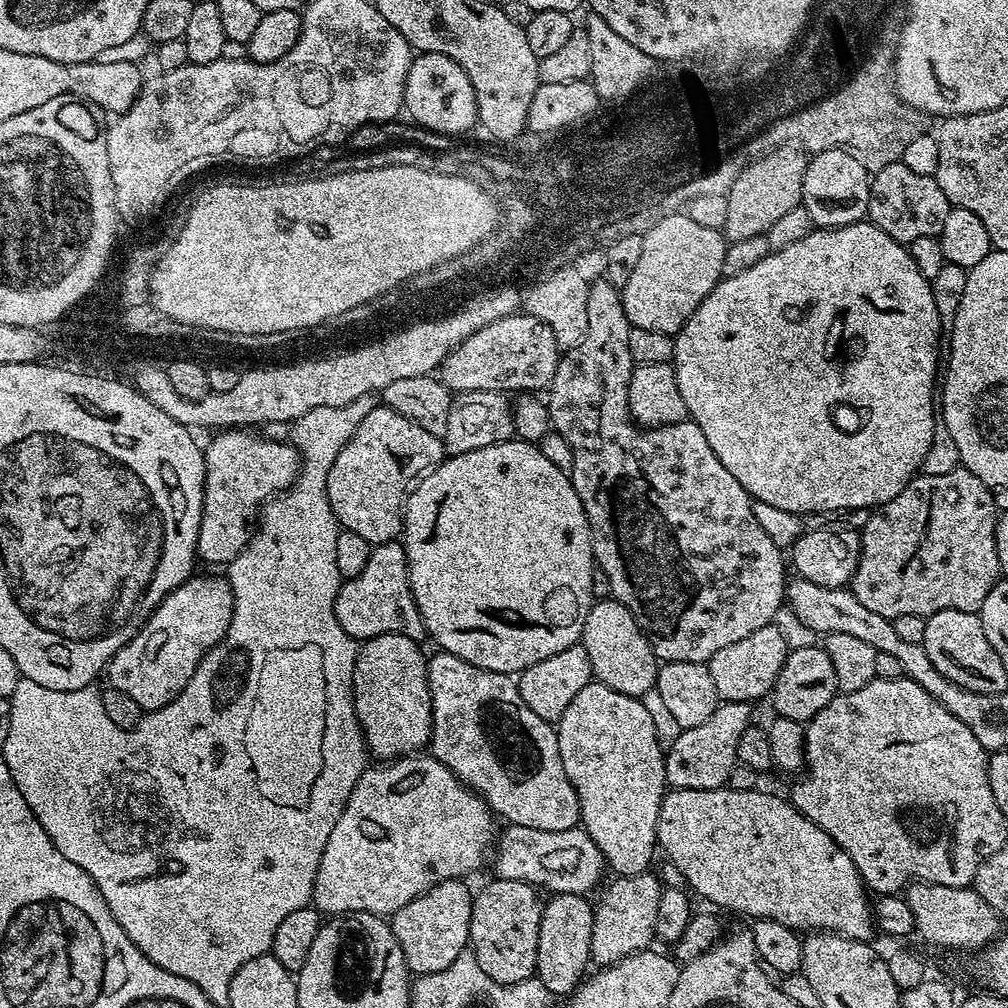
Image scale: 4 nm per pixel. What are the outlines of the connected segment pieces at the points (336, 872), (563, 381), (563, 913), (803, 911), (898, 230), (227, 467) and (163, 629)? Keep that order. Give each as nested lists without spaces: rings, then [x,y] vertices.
[[[413,754],[377,764],[380,764],[377,768],[375,766],[365,768],[362,778],[358,778],[338,822],[334,822],[334,830],[330,830],[330,838],[326,838],[326,850],[322,850],[322,862],[318,862],[318,874],[314,878],[314,890],[312,891],[312,904],[317,912],[327,914],[329,917],[343,916],[345,912],[369,912],[375,916],[391,917],[393,912],[402,910],[406,902],[430,890],[434,885],[447,880],[464,880],[471,872],[478,871],[483,866],[484,859],[487,856],[489,859],[494,848],[494,841],[498,836],[497,821],[488,803],[477,792],[473,792],[471,788],[464,785],[446,766],[442,766],[442,762],[438,762],[435,756]]]
[[[606,278],[592,280],[590,298],[586,300],[586,334],[578,346],[567,349],[558,362],[558,370],[554,370],[554,378],[546,389],[546,403],[548,413],[552,419],[552,427],[566,442],[570,442],[570,450],[574,454],[572,463],[572,485],[586,510],[588,525],[592,531],[592,558],[595,567],[606,572],[610,580],[611,599],[622,602],[630,614],[638,622],[638,626],[648,635],[650,646],[654,650],[657,661],[670,663],[690,662],[707,665],[708,659],[718,650],[726,646],[734,646],[734,642],[742,642],[742,638],[750,638],[754,630],[762,630],[762,626],[773,623],[778,610],[786,600],[786,568],[785,553],[758,526],[758,518],[754,518],[754,503],[742,482],[718,462],[718,454],[710,450],[710,442],[706,442],[706,434],[696,428],[696,423],[691,418],[662,426],[661,428],[642,428],[633,420],[628,409],[628,387],[630,374],[633,370],[632,355],[630,354],[630,330],[632,325],[626,318],[624,303],[620,297],[621,289]]]
[[[557,892],[543,901],[538,930],[536,976],[556,998],[567,997],[585,979],[590,968],[590,942],[594,934],[594,904],[587,895]]]
[[[723,786],[716,789],[678,789],[673,788],[665,791],[664,801],[660,804],[660,813],[658,814],[658,830],[656,831],[656,843],[661,853],[665,852],[667,863],[673,864],[680,871],[681,881],[693,893],[697,892],[704,900],[709,900],[717,909],[725,908],[728,912],[737,912],[740,916],[748,916],[752,920],[773,920],[782,922],[782,926],[795,928],[801,934],[811,934],[813,932],[837,932],[839,936],[848,936],[851,940],[871,941],[872,928],[874,932],[874,904],[870,897],[869,889],[864,886],[864,879],[858,874],[854,862],[850,862],[850,854],[846,850],[839,848],[826,834],[826,830],[819,828],[806,814],[799,812],[791,802],[791,799],[775,796],[772,792],[760,792],[753,790],[743,792]]]
[[[903,162],[886,166],[871,177],[867,219],[899,244],[906,246],[914,242],[914,238],[939,237],[951,209],[952,205],[946,194],[942,194],[942,186],[938,186],[935,176],[914,174],[914,170]]]
[[[217,431],[208,448],[206,444],[203,449],[204,505],[196,543],[197,557],[203,563],[205,560],[208,564],[221,566],[231,564],[251,540],[258,513],[265,501],[273,494],[287,493],[300,472],[300,454],[291,443],[267,440],[252,432],[255,431]]]
[[[193,574],[188,577],[182,586],[178,586],[165,598],[161,604],[148,616],[148,621],[140,627],[138,634],[114,654],[114,658],[109,662],[106,669],[107,683],[111,687],[122,690],[122,694],[134,698],[138,706],[145,713],[157,712],[162,706],[166,706],[182,690],[186,690],[186,682],[194,678],[194,670],[198,670],[200,659],[212,649],[226,634],[230,626],[232,617],[232,607],[234,606],[234,594],[227,579],[220,576],[199,576]]]

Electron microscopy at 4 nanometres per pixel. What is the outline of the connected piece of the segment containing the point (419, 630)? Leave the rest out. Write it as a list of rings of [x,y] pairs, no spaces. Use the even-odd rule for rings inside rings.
[[[399,539],[373,547],[362,574],[341,583],[334,612],[338,626],[342,626],[342,630],[346,630],[346,634],[350,634],[357,642],[378,638],[382,634],[402,634],[417,642],[425,639],[422,614],[418,614],[418,606],[410,590],[408,559]]]

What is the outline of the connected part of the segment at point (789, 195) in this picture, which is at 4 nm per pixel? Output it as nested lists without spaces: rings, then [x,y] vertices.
[[[799,147],[773,148],[745,163],[728,191],[728,206],[723,233],[729,241],[763,236],[778,218],[801,207],[804,199],[804,175],[809,157]]]

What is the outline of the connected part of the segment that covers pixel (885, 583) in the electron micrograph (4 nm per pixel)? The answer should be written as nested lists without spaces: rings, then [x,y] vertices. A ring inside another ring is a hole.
[[[963,466],[950,470],[950,474],[930,474],[929,476],[917,474],[913,476],[911,482],[898,495],[890,498],[890,502],[881,504],[875,510],[870,511],[870,522],[866,522],[866,526],[859,529],[860,557],[850,585],[850,591],[854,594],[854,598],[858,598],[858,602],[862,602],[862,606],[874,610],[874,614],[882,614],[882,618],[891,621],[902,618],[902,614],[918,614],[927,618],[938,610],[966,610],[979,613],[986,594],[990,594],[996,581],[1001,579],[998,566],[998,546],[996,545],[998,507],[996,508],[996,500],[992,496],[995,496],[993,489],[988,488]]]

